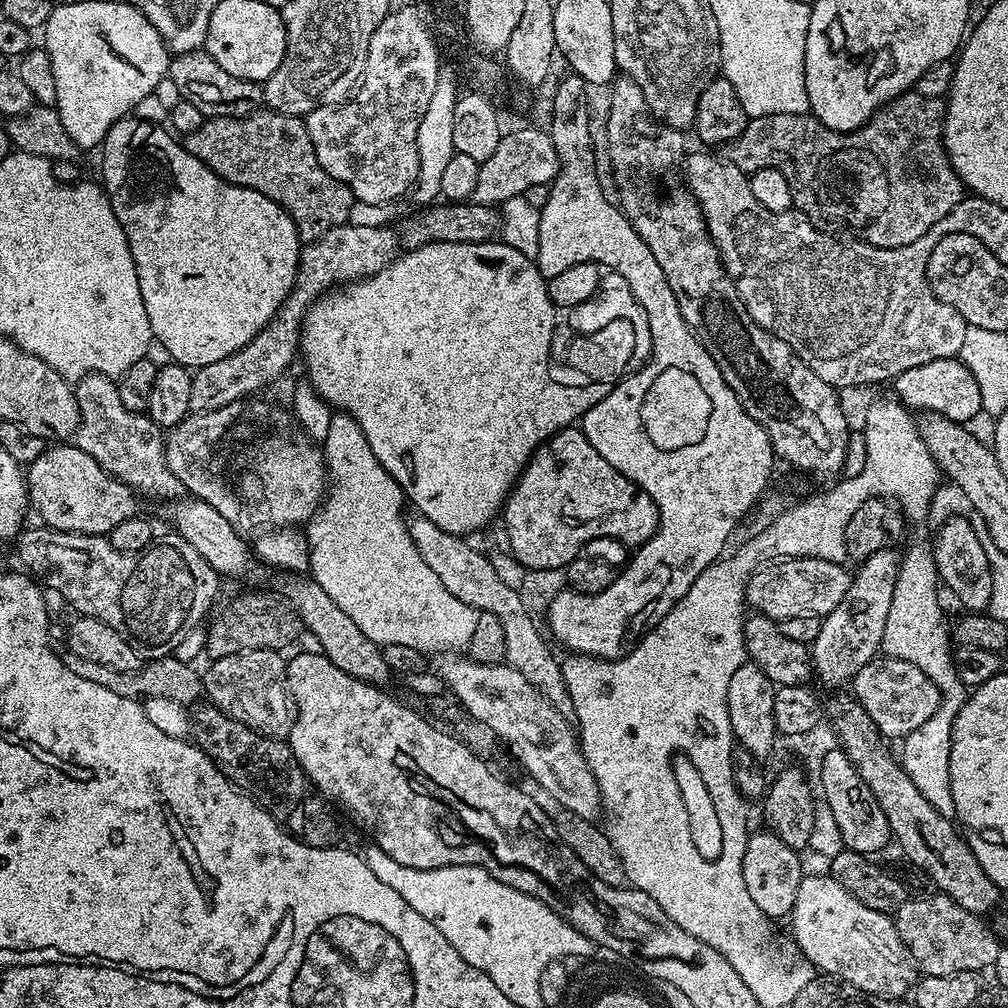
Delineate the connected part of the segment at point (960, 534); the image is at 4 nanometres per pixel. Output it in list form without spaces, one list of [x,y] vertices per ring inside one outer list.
[[[952,516],[937,530],[936,541],[930,544],[932,561],[936,563],[937,577],[942,581],[943,587],[945,584],[956,595],[957,602],[969,613],[983,613],[994,590],[992,558],[978,528],[977,532],[975,526],[966,517]]]

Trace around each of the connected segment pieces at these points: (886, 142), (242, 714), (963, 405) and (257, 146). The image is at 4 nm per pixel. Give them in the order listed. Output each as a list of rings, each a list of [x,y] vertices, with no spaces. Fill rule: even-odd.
[[[915,90],[903,92],[900,96],[895,96],[888,104],[881,106],[874,115],[860,128],[855,128],[853,132],[839,132],[830,130],[826,125],[820,123],[815,116],[808,112],[802,114],[770,114],[769,116],[754,116],[749,119],[742,134],[734,138],[726,146],[726,159],[734,166],[738,166],[741,172],[751,174],[757,172],[760,168],[773,168],[790,182],[790,194],[792,195],[792,208],[804,215],[814,227],[827,230],[832,234],[844,234],[849,228],[853,237],[859,238],[865,244],[872,244],[876,248],[901,248],[910,246],[910,242],[918,242],[930,226],[942,222],[958,202],[962,202],[966,195],[964,183],[958,178],[958,174],[952,169],[952,164],[948,160],[948,151],[944,149],[944,110],[946,104],[941,98],[930,98],[926,94],[918,94]]]
[[[277,649],[242,650],[238,654],[212,660],[209,665],[208,673],[205,671],[202,679],[211,703],[261,736],[288,737],[296,721],[296,703],[288,689],[285,657]]]
[[[938,358],[934,362],[926,362],[922,366],[914,366],[914,370],[906,370],[898,374],[894,381],[895,395],[905,409],[917,410],[921,413],[936,412],[945,416],[955,424],[967,425],[982,412],[982,394],[979,393],[978,382],[974,374],[959,358]]]
[[[271,110],[248,116],[214,116],[205,119],[198,130],[187,133],[182,143],[222,180],[266,194],[270,202],[282,206],[290,214],[301,241],[317,240],[326,230],[348,223],[353,194],[346,184],[322,170],[301,117]]]

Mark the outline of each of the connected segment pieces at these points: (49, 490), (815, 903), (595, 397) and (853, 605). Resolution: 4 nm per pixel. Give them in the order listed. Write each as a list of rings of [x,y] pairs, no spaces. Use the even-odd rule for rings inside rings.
[[[64,442],[47,447],[26,470],[29,503],[42,518],[41,523],[60,532],[81,532],[102,536],[118,522],[126,522],[134,514],[133,489],[116,480],[90,454],[77,448],[75,443]]]
[[[805,874],[798,886],[798,898],[794,898],[792,915],[792,936],[796,939],[799,955],[804,956],[812,967],[825,977],[835,978],[845,984],[854,986],[872,996],[887,996],[890,1000],[898,1000],[913,991],[918,979],[916,960],[906,950],[902,938],[896,929],[895,919],[887,912],[870,910],[870,906],[862,906],[846,886],[842,886],[830,874],[812,876]]]
[[[434,242],[421,248],[407,249],[378,274],[329,290],[314,301],[300,325],[299,355],[302,360],[304,356],[304,368],[308,371],[307,383],[312,384],[316,393],[336,412],[344,412],[354,418],[358,426],[362,426],[362,434],[366,434],[370,450],[374,450],[374,454],[384,465],[402,463],[408,447],[416,443],[416,469],[407,468],[404,464],[398,465],[394,468],[396,480],[405,490],[411,489],[411,484],[416,487],[415,511],[419,515],[450,534],[467,537],[468,532],[486,527],[495,516],[497,519],[501,515],[504,502],[512,492],[516,479],[520,477],[520,471],[528,465],[528,460],[536,453],[536,449],[554,433],[583,421],[586,410],[606,398],[609,385],[584,382],[579,388],[576,384],[559,384],[548,373],[548,351],[552,348],[552,335],[556,332],[556,316],[558,309],[550,302],[547,279],[533,261],[518,254],[518,250],[510,245],[503,242]]]
[[[889,546],[878,550],[877,553],[867,557],[857,567],[858,572],[853,575],[851,585],[847,588],[847,592],[841,602],[821,619],[821,624],[818,632],[818,638],[810,646],[810,662],[813,666],[813,671],[826,684],[847,683],[856,676],[858,670],[873,660],[881,651],[884,628],[886,628],[886,620],[890,613],[892,598],[894,598],[894,590],[898,578],[898,568],[903,563],[903,555],[900,550],[896,550],[894,546]]]

